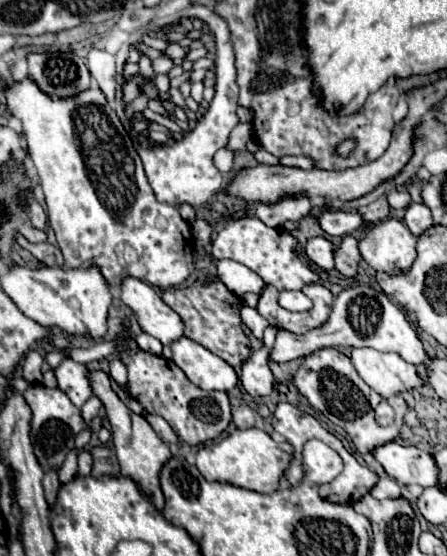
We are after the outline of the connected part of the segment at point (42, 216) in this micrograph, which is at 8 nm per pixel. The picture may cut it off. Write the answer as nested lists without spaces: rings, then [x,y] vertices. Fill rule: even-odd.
[[[25,192],[27,196],[29,196],[29,216],[31,216],[31,222],[33,222],[33,226],[35,228],[39,228],[39,230],[43,230],[45,228],[45,224],[47,224],[47,214],[45,214],[45,210],[31,198],[31,194],[29,192]]]

